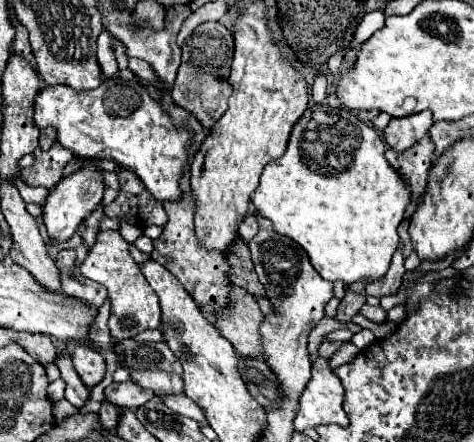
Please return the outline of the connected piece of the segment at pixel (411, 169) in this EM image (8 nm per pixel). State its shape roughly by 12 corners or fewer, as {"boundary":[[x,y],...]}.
{"boundary":[[425,135],[409,151],[387,149],[385,157],[413,191],[407,217],[427,185],[433,141]]}

